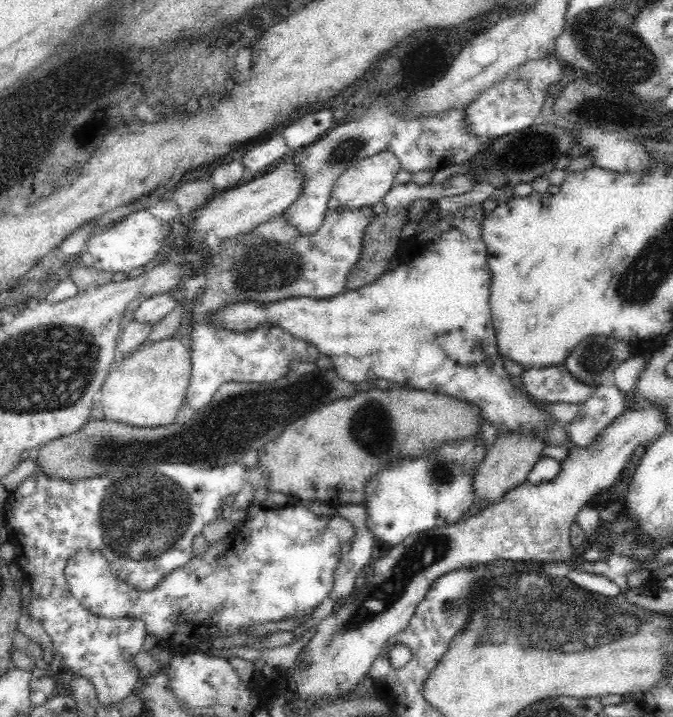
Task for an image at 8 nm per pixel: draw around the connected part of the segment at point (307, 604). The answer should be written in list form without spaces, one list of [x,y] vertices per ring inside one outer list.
[[[272,493],[266,502],[258,503],[253,501],[249,506],[245,519],[237,522],[237,525],[234,526],[234,529],[231,530],[230,533],[226,533],[224,537],[218,538],[214,543],[206,542],[204,552],[202,552],[200,556],[193,554],[192,558],[190,558],[184,566],[178,566],[176,570],[170,570],[170,573],[166,574],[166,577],[163,577],[161,582],[157,586],[154,586],[153,590],[137,592],[134,588],[129,588],[125,582],[121,582],[121,580],[112,573],[110,565],[108,565],[106,559],[102,557],[102,553],[90,549],[79,550],[73,557],[69,558],[65,566],[66,579],[71,594],[86,611],[103,618],[134,617],[134,619],[143,622],[147,635],[156,637],[156,647],[169,650],[173,656],[186,656],[188,654],[201,652],[198,646],[215,637],[230,637],[235,634],[246,633],[252,628],[266,625],[267,623],[304,619],[312,615],[314,610],[326,600],[326,597],[330,597],[330,592],[334,590],[334,582],[336,582],[337,566],[345,559],[340,549],[341,541],[334,532],[330,531],[328,522],[330,522],[329,517],[321,517],[308,511],[306,507],[302,506],[300,500],[291,496],[284,496],[281,493]]]

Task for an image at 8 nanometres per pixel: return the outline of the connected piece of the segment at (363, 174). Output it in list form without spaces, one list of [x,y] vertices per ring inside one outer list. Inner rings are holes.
[[[385,151],[355,163],[338,178],[331,196],[349,209],[372,207],[381,202],[395,185],[396,177],[401,170],[400,159],[392,151]]]

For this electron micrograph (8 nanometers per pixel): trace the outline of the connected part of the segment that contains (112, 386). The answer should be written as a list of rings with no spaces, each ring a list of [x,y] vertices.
[[[178,335],[139,347],[119,363],[112,363],[98,398],[101,401],[105,420],[116,421],[140,428],[154,428],[171,425],[176,414],[185,403],[187,388],[191,379],[191,354],[186,351]]]

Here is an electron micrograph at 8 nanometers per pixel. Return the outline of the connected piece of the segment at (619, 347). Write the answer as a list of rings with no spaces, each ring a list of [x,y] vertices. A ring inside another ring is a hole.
[[[600,335],[581,340],[567,356],[564,365],[576,381],[599,387],[611,382],[614,369],[632,356],[629,344]]]

